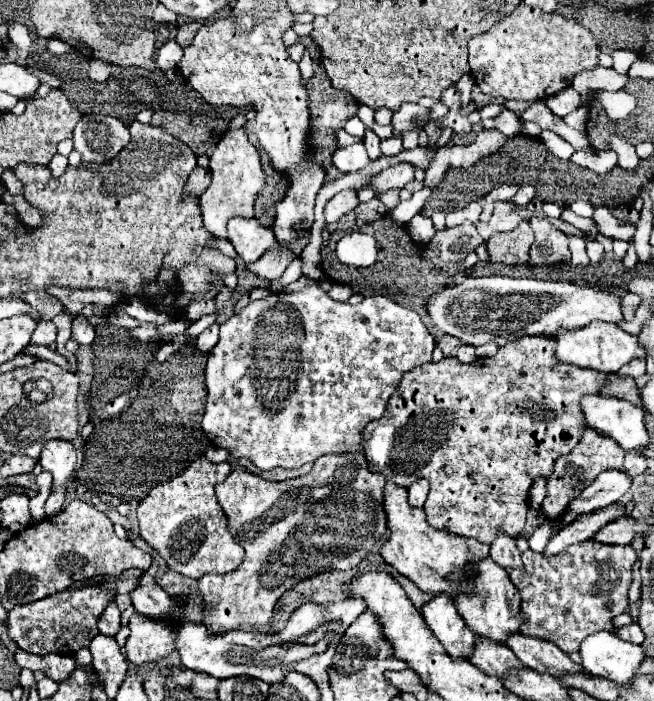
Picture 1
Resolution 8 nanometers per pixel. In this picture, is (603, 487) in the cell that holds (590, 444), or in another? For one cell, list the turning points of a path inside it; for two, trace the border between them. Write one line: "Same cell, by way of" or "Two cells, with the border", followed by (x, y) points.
Two cells, with the border (577, 496), (579, 496), (584, 491), (584, 488), (588, 488), (590, 484), (593, 484), (596, 481), (596, 478), (602, 472), (613, 469), (621, 469)

